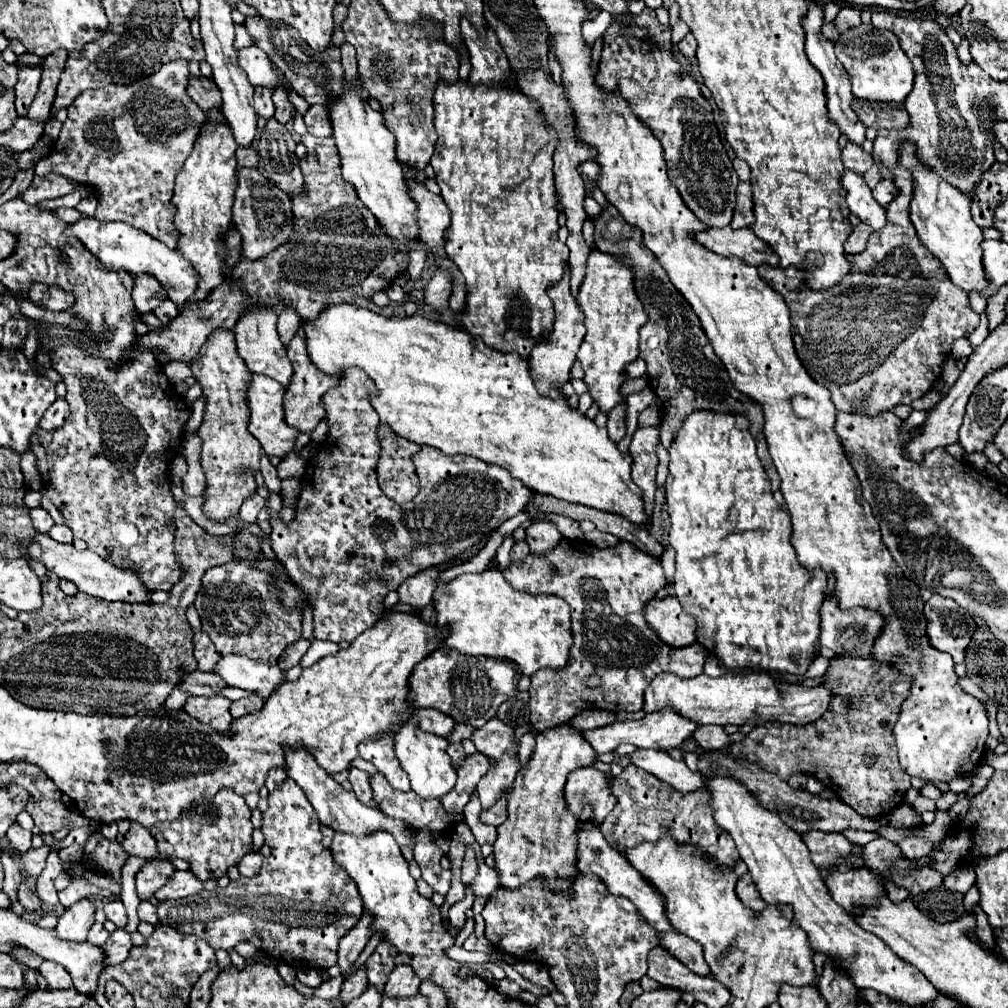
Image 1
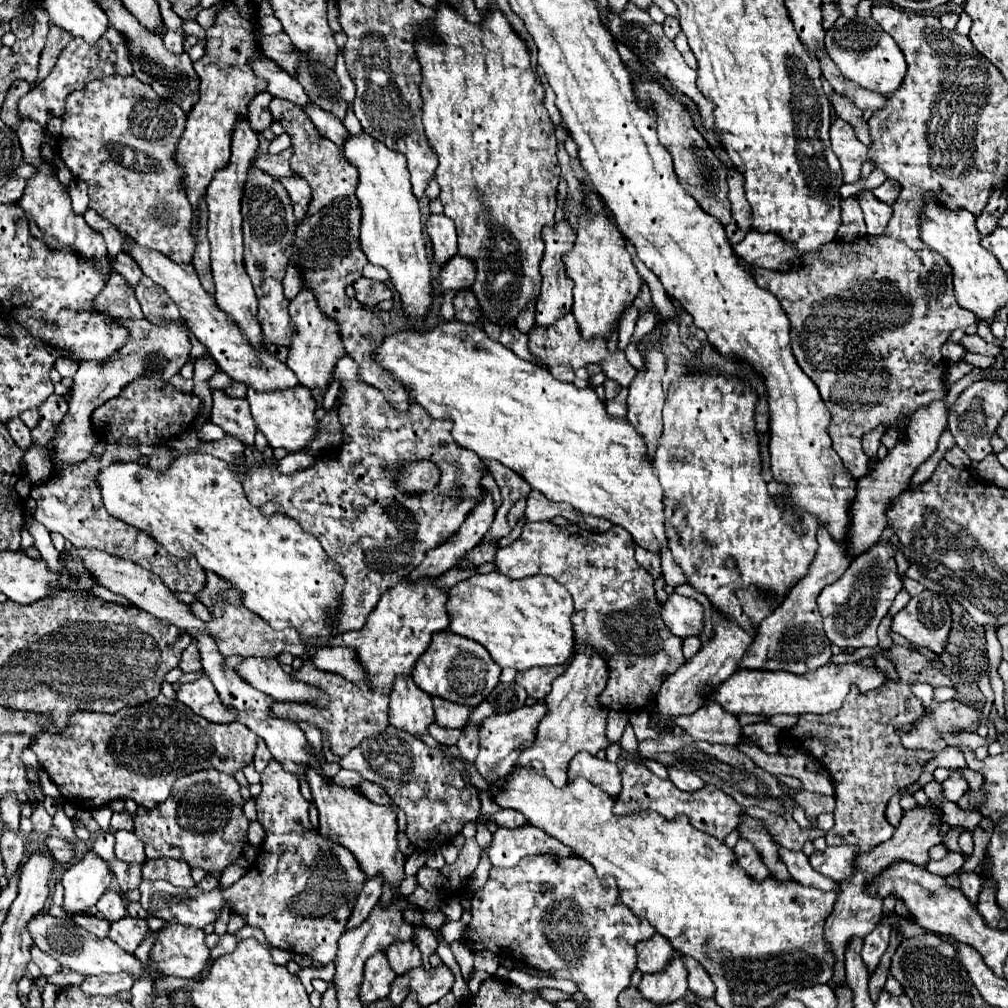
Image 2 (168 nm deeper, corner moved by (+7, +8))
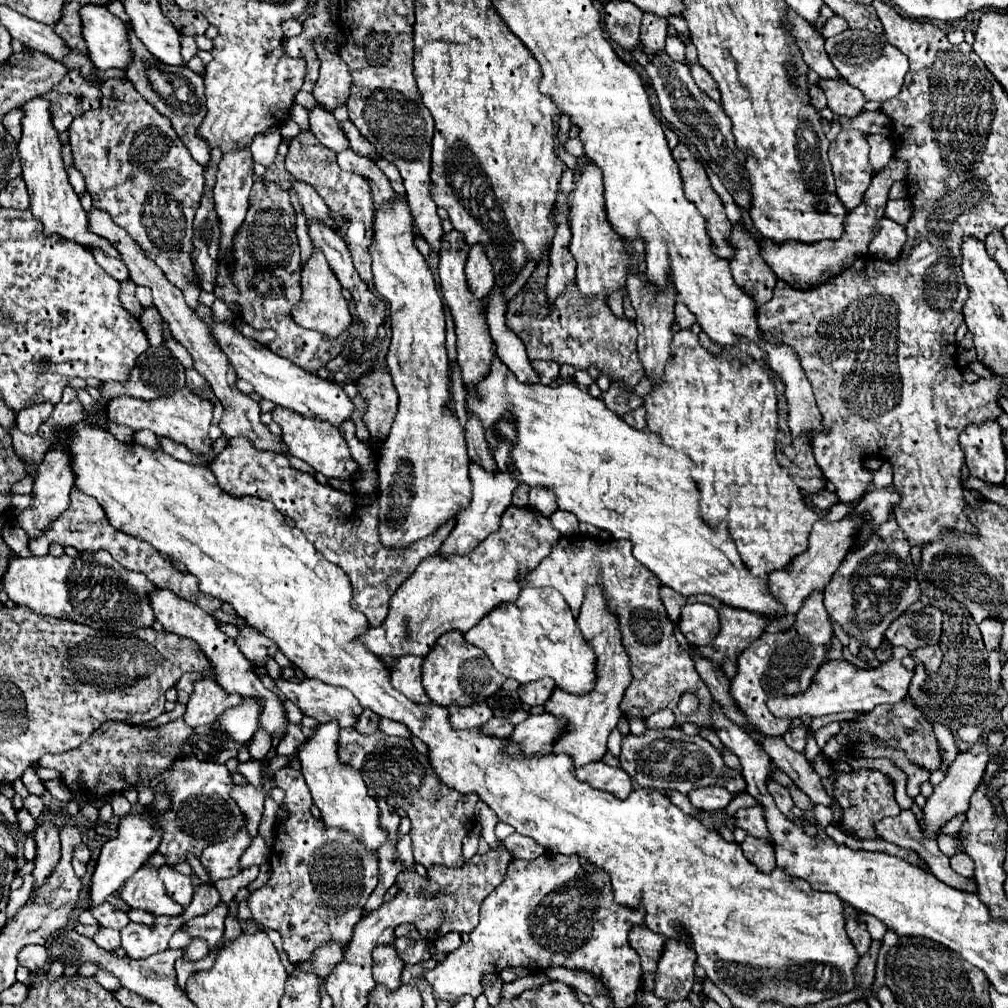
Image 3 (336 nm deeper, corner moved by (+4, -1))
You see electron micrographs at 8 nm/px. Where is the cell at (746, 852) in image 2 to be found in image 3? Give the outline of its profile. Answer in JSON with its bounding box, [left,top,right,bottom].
[740,836,776,872]

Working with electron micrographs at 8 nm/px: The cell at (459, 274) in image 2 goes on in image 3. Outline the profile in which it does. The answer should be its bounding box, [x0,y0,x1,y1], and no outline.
[466,244,494,300]

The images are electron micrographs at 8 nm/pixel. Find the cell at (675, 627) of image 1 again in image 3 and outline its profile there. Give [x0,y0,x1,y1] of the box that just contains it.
[680,604,720,646]

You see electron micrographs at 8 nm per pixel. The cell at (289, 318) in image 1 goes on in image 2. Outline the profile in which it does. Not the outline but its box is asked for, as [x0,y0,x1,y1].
[283,265,303,301]

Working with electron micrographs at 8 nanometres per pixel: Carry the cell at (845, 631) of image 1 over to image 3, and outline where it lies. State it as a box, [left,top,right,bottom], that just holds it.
[824,516,922,650]

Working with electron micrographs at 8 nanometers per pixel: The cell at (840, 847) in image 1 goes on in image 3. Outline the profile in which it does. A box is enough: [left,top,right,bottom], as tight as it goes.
[736,806,770,838]

